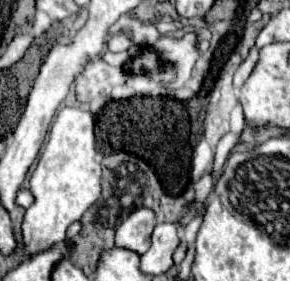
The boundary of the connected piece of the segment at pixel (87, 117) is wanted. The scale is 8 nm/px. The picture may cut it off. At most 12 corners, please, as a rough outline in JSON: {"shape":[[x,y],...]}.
{"shape":[[61,108],[29,184],[25,258],[101,196],[89,112]]}

